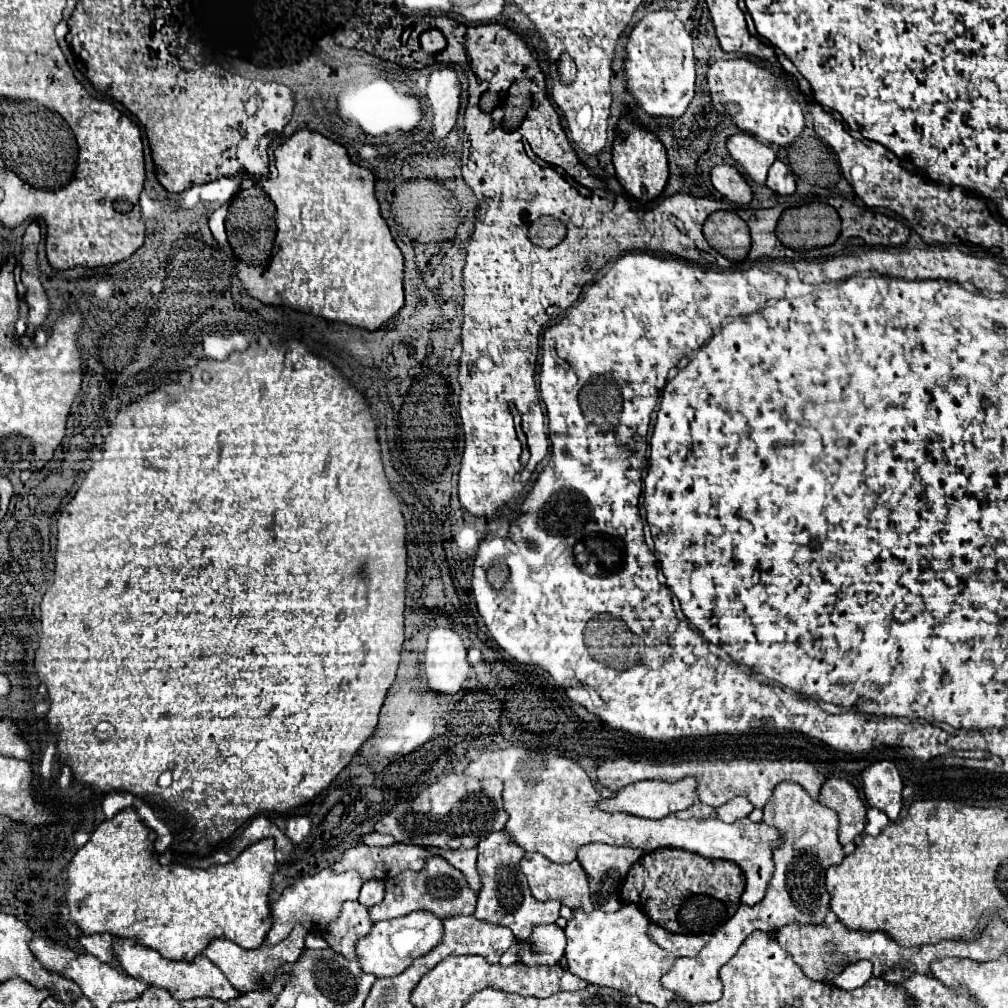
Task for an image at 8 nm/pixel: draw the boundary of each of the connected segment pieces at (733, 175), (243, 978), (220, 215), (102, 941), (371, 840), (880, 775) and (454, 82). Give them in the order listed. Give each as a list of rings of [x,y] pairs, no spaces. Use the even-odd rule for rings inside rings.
[[[729,165],[713,167],[711,183],[731,203],[747,205],[751,201],[751,189],[735,167],[729,167]]]
[[[295,925],[293,931],[289,933],[289,937],[283,939],[281,943],[277,943],[277,945],[265,945],[263,943],[259,949],[253,949],[253,951],[241,949],[239,945],[235,945],[233,941],[227,941],[227,939],[215,939],[203,951],[203,955],[209,957],[225,973],[225,977],[235,985],[235,989],[239,989],[241,993],[247,993],[253,989],[261,989],[265,983],[269,983],[275,977],[275,971],[281,969],[283,965],[295,963],[301,957],[301,953],[305,951],[307,933],[309,931],[303,925]]]
[[[227,201],[227,203],[221,205],[217,211],[211,213],[211,217],[209,217],[209,229],[211,229],[217,245],[219,245],[221,249],[227,249],[227,251],[233,255],[233,249],[231,249],[231,245],[229,245],[229,241],[227,241],[227,233],[225,233],[225,219],[227,219],[227,213],[229,213],[229,203],[231,203],[231,201]]]
[[[103,933],[103,935],[87,935],[87,937],[79,935],[79,941],[81,941],[81,945],[83,945],[93,957],[97,957],[99,961],[105,961],[105,963],[113,965],[115,969],[119,969],[121,973],[125,973],[123,967],[121,967],[121,965],[117,963],[117,959],[113,957],[113,941],[115,941],[113,935],[109,935],[109,933]]]
[[[377,832],[366,834],[362,837],[362,842],[369,846],[389,846],[396,841],[392,836],[382,835]]]
[[[879,761],[863,771],[863,791],[871,807],[883,811],[891,821],[899,817],[903,781],[891,761]]]
[[[441,67],[431,73],[425,99],[431,105],[431,115],[433,115],[431,137],[435,137],[437,141],[443,139],[457,121],[459,93],[461,93],[461,85],[455,69]]]

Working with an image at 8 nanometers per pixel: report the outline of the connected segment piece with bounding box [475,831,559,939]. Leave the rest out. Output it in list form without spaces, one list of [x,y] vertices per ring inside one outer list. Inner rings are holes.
[[[495,831],[479,841],[477,871],[481,875],[481,891],[477,901],[475,917],[491,925],[509,927],[517,939],[531,935],[531,929],[541,923],[555,923],[559,919],[559,901],[535,901],[525,875],[519,869],[519,859],[525,851],[507,839],[505,831]]]

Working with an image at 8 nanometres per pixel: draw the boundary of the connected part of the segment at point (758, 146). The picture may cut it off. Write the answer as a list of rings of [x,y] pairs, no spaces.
[[[737,133],[737,135],[729,137],[727,149],[751,181],[755,181],[757,185],[765,185],[767,171],[773,165],[773,161],[777,159],[773,149],[769,149],[765,143],[757,141],[755,137],[751,137],[747,133]]]

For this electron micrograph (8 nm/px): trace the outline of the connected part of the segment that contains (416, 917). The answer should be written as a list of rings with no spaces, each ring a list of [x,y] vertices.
[[[415,911],[397,919],[379,921],[373,925],[367,937],[357,941],[357,961],[365,973],[373,973],[375,977],[393,977],[403,973],[417,957],[423,957],[435,949],[441,943],[441,937],[443,921],[429,911]]]

